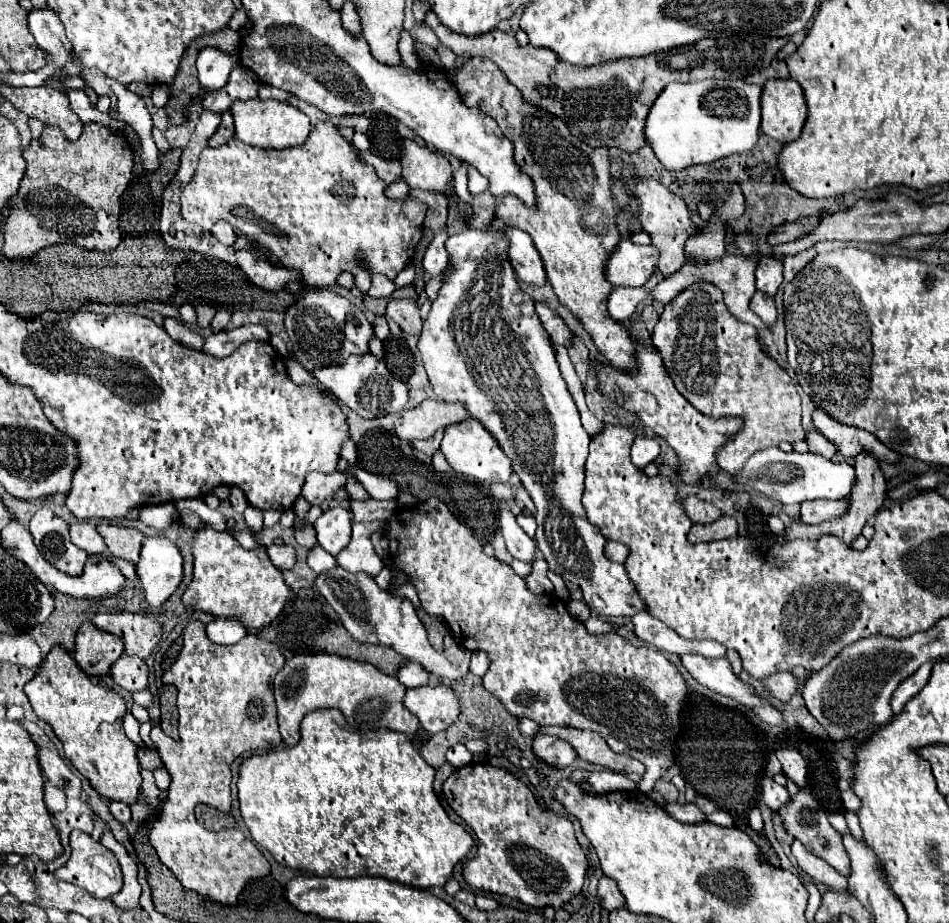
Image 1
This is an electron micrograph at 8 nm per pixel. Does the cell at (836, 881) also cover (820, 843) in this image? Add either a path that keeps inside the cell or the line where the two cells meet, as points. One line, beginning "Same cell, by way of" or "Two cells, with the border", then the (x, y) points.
Two cells, with the border (795, 839), (799, 840), (808, 852), (812, 852), (818, 858), (822, 858), (825, 863), (831, 866), (831, 869), (836, 870), (838, 874), (848, 879)

